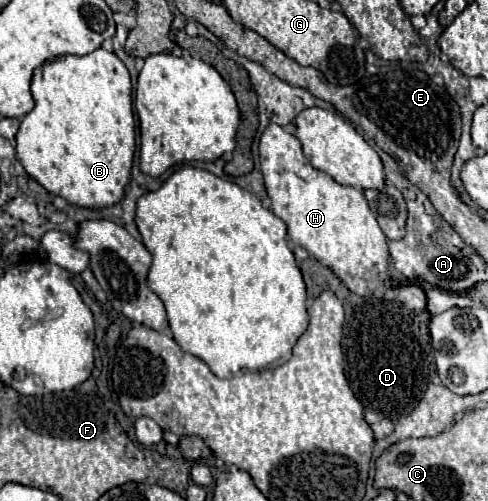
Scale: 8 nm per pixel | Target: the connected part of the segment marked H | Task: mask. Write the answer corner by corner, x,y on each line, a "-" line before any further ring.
277,124
267,126
265,132
261,134
259,162
261,162
261,172
265,178
265,190
267,190
267,196
271,198
271,210
277,218
281,218
287,224
287,240
295,246
303,246
315,260
319,260
323,266
331,268
351,292
355,292
359,296
391,298
391,288
387,288
387,282
389,282
387,240
373,216
363,192
357,188
351,188
351,186
341,186
329,174
313,168
301,152
301,142

